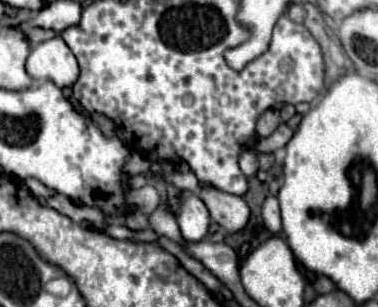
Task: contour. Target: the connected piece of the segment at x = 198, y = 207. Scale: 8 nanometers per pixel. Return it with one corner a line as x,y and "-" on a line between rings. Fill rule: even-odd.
185,191
181,197
181,209
179,209
177,223
179,223
181,235
185,241
199,243
209,235
211,217
209,217
205,203
201,203
197,195

